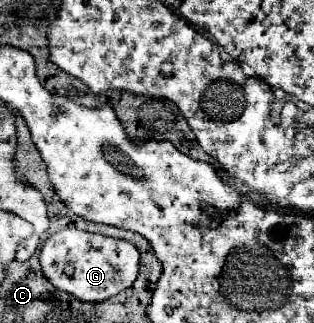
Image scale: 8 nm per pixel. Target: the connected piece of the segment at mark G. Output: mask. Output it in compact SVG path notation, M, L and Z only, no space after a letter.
M65 229L51 235L41 249L39 261L45 277L57 291L91 303L105 301L131 287L139 271L139 251L131 243L79 229Z

